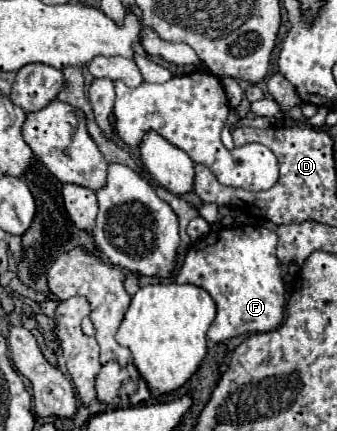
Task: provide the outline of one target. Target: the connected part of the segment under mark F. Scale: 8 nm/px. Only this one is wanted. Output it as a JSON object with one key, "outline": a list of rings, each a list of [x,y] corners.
{"outline":[[[232,227],[232,229],[220,229],[220,231],[210,231],[208,237],[198,241],[186,255],[178,275],[176,283],[190,283],[196,287],[202,287],[210,293],[214,299],[218,313],[214,323],[208,329],[208,339],[212,343],[222,343],[238,333],[264,333],[276,329],[284,321],[284,283],[280,275],[280,263],[276,259],[276,243],[278,235],[272,229],[266,227]]]}

